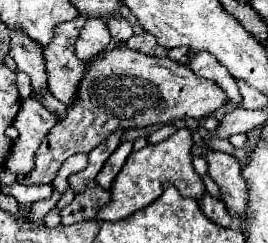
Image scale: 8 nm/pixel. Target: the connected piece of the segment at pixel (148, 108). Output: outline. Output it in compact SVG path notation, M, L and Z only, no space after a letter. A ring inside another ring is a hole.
M116 43L112 49L100 53L96 59L86 63L84 81L80 81L76 101L70 105L64 121L58 121L52 131L40 143L34 155L34 169L26 175L18 175L18 183L52 185L62 163L76 153L88 153L108 133L118 129L136 129L156 123L202 119L210 117L216 109L226 103L226 93L210 79L196 77L192 69L172 59L158 59L144 55L124 43Z

